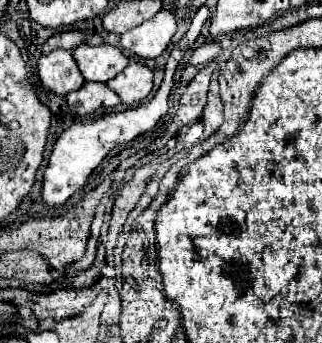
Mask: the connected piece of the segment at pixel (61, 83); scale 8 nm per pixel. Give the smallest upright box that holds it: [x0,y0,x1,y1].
[37,49,85,95]

